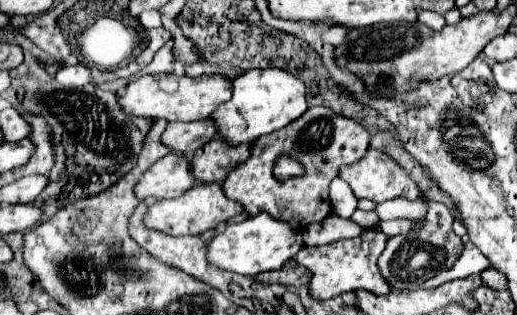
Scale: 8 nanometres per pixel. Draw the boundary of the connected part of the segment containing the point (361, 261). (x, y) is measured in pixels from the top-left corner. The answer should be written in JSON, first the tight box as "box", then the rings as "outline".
{"box":[293,229,391,299],"outline":[[[369,229],[355,239],[339,239],[321,247],[305,245],[293,259],[311,271],[309,295],[315,299],[331,299],[331,297],[343,295],[347,291],[357,291],[357,289],[367,289],[375,295],[387,295],[391,287],[379,275],[379,267],[375,267],[377,257],[383,253],[385,243],[387,243],[387,235]]]}

